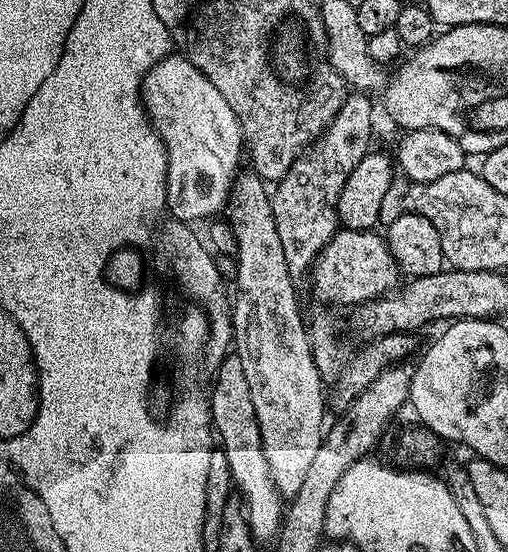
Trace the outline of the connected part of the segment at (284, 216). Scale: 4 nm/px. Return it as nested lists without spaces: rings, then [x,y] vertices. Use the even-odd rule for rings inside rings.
[[[347,94],[341,110],[329,122],[322,136],[293,162],[293,166],[277,181],[271,196],[273,218],[277,222],[277,238],[285,250],[292,278],[306,277],[321,250],[340,231],[339,199],[341,190],[353,168],[372,151],[371,100],[367,94]]]

